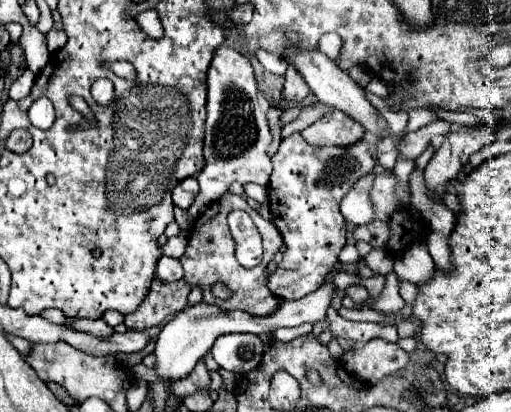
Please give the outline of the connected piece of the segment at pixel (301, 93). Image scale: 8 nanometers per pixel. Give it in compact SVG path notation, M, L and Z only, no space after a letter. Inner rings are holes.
M291 65L287 67L285 85L283 85L283 93L281 95L283 95L285 101L293 101L293 103L299 103L299 101L303 101L309 95L309 87L305 85L303 77Z

